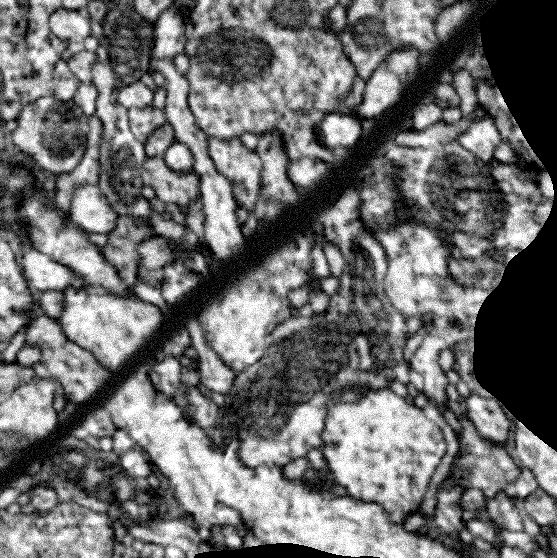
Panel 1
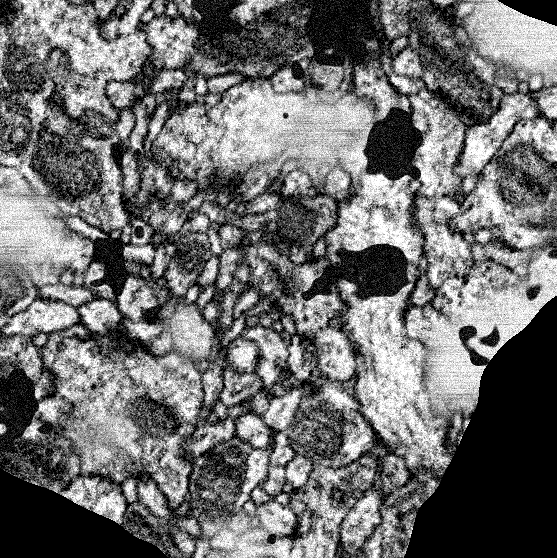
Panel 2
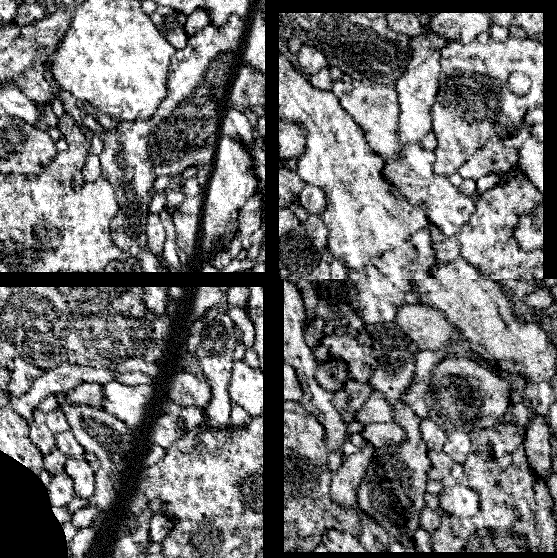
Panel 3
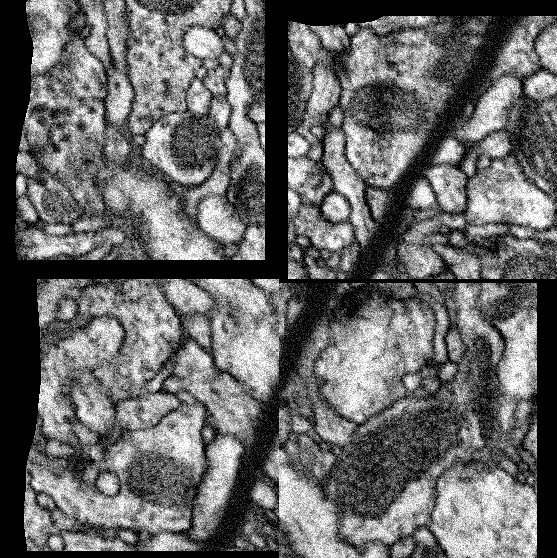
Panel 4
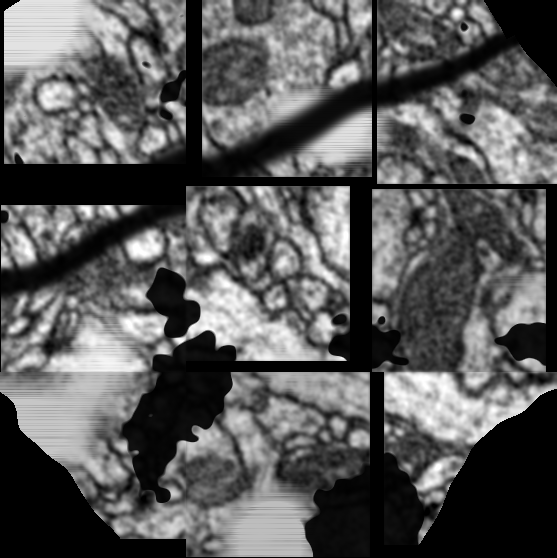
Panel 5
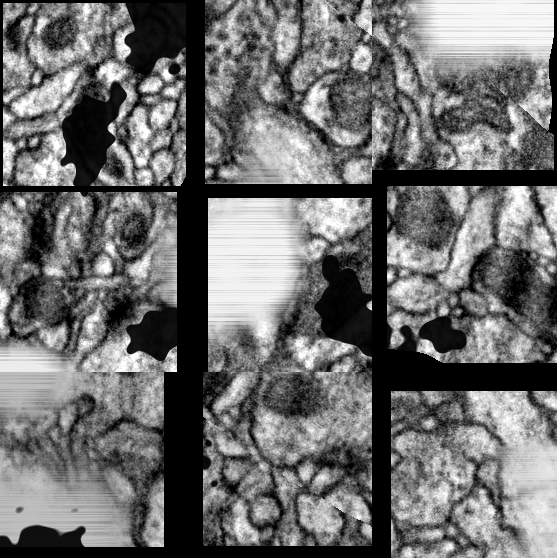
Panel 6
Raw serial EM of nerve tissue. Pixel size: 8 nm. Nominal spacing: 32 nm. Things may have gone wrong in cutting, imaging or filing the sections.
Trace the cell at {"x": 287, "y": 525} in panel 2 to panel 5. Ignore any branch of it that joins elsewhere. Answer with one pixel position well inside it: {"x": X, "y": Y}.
{"x": 55, "y": 96}

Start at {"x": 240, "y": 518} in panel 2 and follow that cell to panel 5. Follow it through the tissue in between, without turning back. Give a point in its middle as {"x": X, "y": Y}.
{"x": 76, "y": 69}

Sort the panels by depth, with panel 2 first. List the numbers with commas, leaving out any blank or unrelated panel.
2, 6, 3, 4, 1, 5

